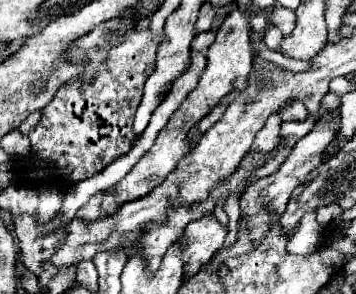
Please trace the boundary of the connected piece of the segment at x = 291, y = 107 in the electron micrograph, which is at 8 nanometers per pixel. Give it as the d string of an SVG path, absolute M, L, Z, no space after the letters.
M292 101L292 103L288 103L288 105L280 111L282 123L288 123L288 121L304 121L306 117L308 117L308 109L304 107L302 101Z

